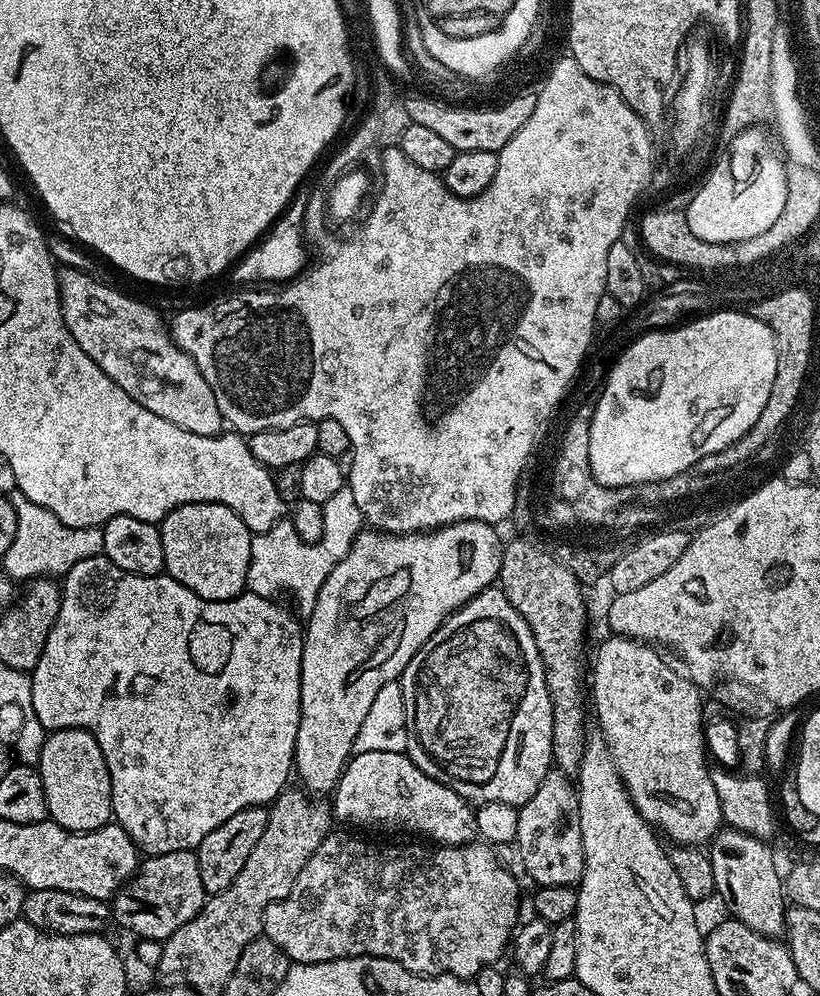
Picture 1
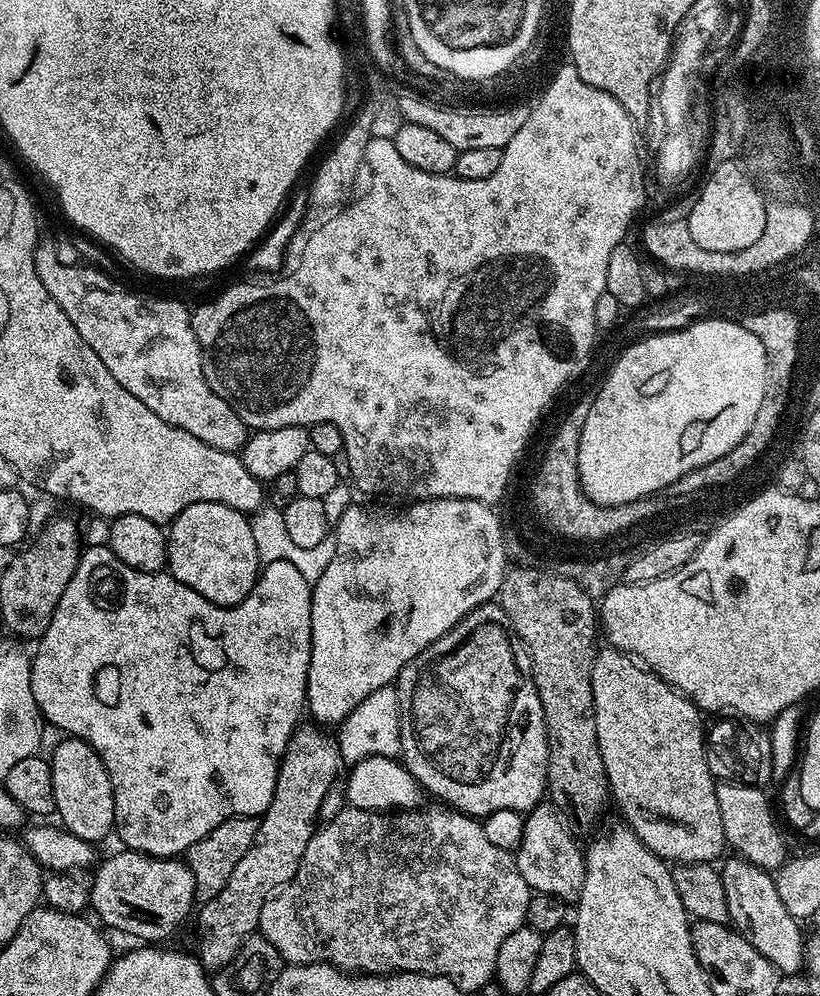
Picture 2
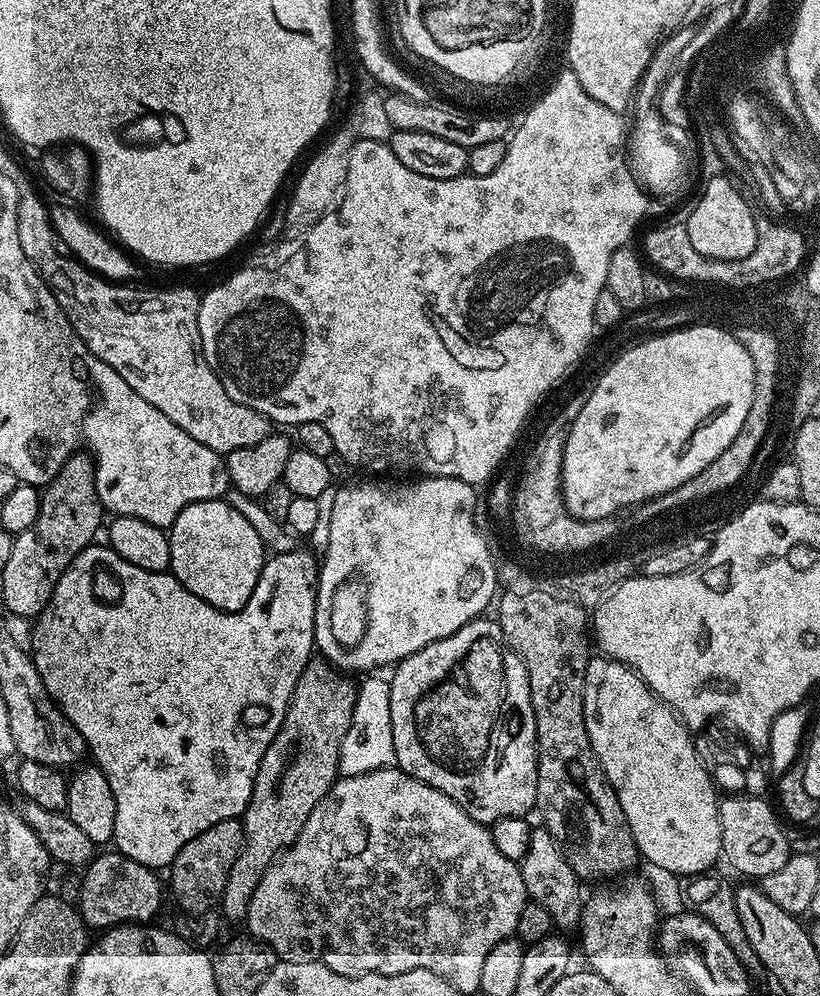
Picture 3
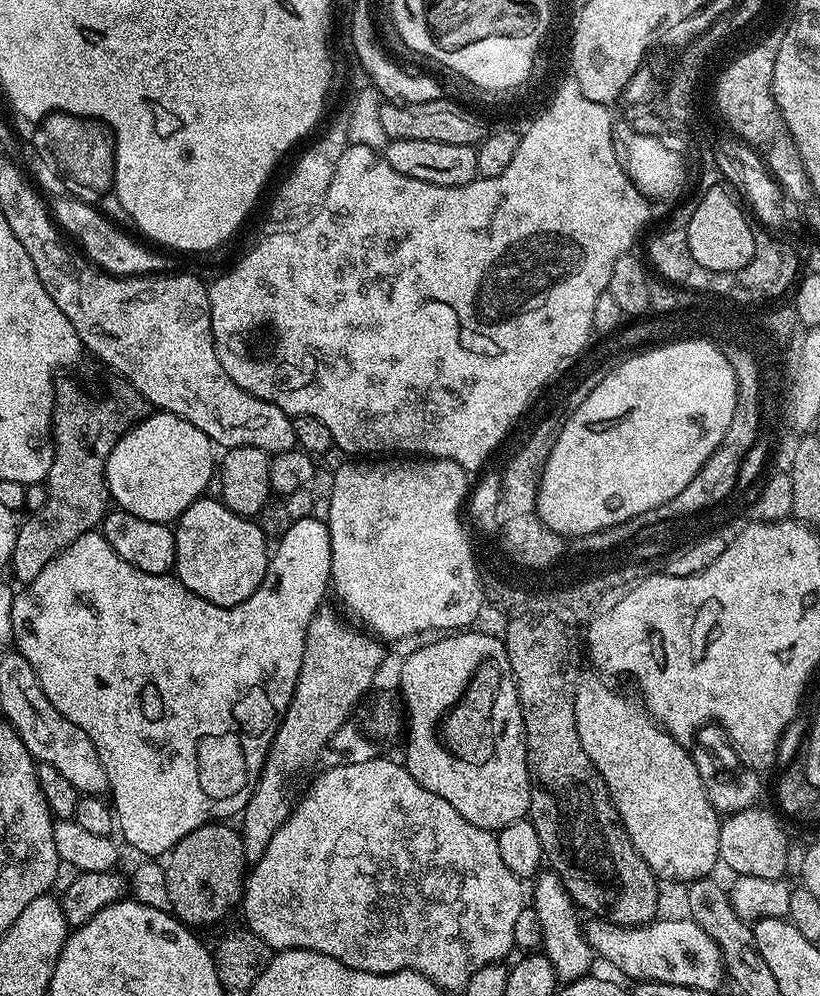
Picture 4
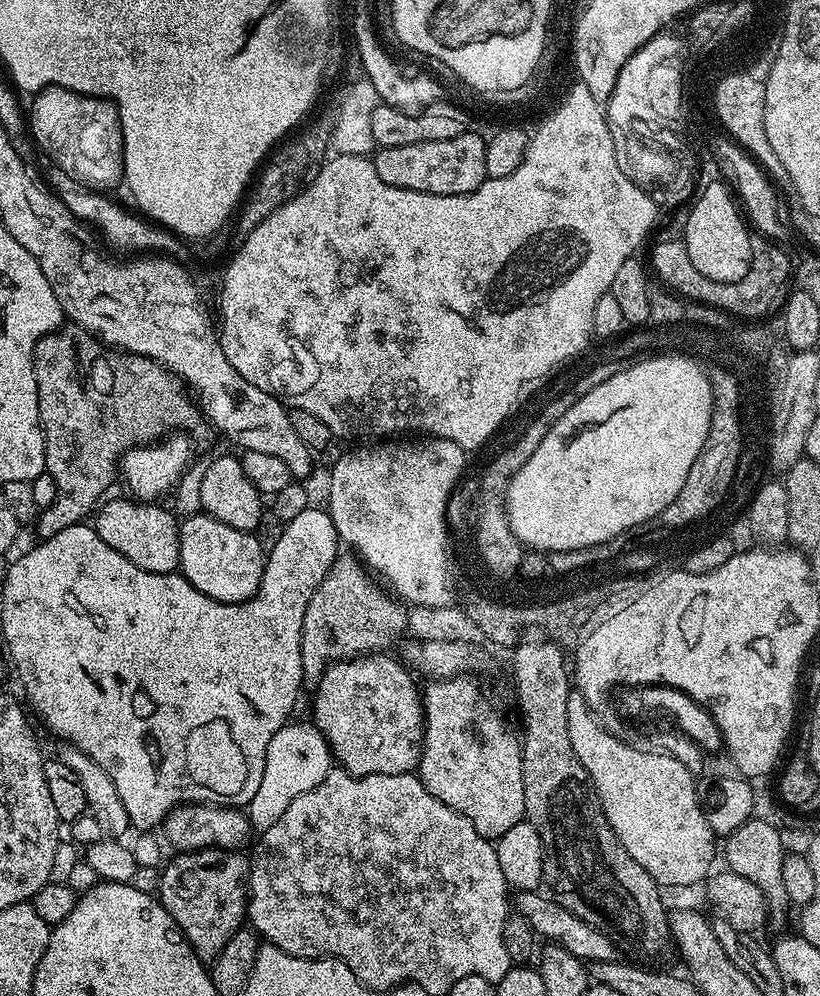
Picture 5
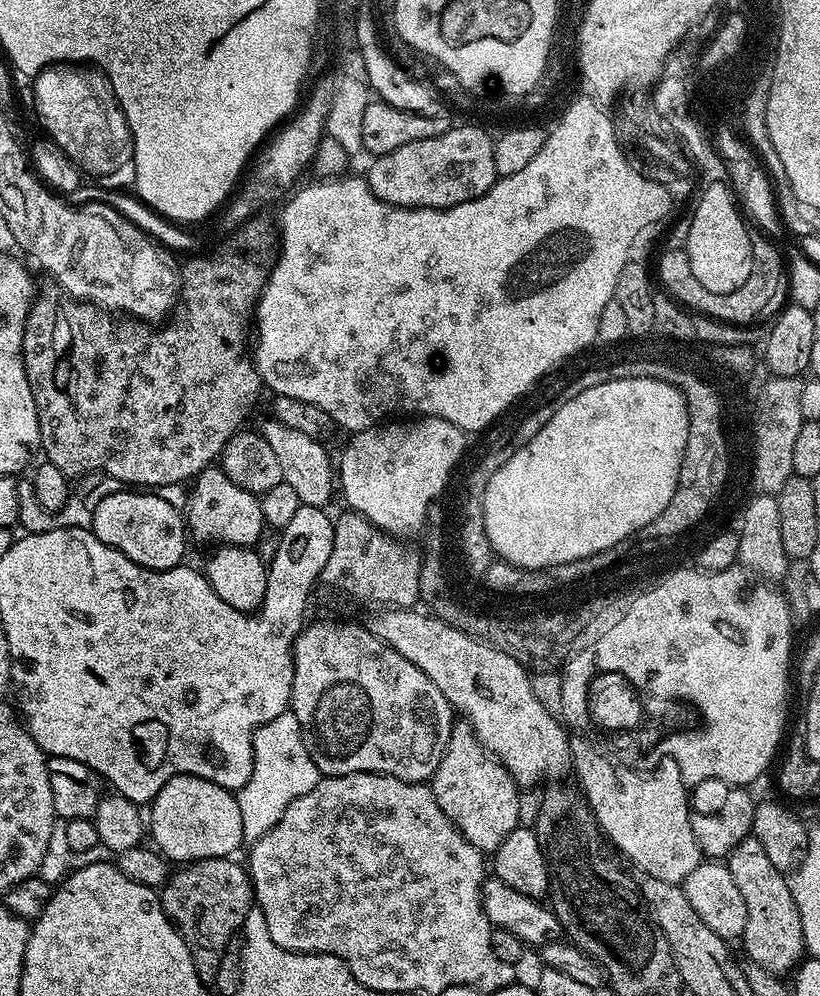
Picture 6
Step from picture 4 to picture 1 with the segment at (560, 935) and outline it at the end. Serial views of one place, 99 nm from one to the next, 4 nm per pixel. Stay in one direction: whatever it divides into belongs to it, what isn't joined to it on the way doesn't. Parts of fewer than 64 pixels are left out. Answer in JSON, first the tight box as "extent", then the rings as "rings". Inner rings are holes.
{"extent":[514,770,584,885],"rings":[[[550,770],[542,778],[542,786],[525,804],[519,805],[518,834],[514,848],[520,851],[520,860],[533,880],[533,885],[579,885],[584,873],[582,826],[580,825],[580,797],[569,773]]]}

